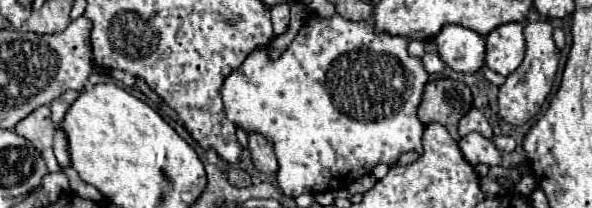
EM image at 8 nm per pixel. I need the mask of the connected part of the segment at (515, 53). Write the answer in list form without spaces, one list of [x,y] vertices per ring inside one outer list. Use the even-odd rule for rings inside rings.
[[[509,22],[497,26],[487,36],[487,56],[485,66],[501,76],[507,76],[519,68],[525,54],[525,38],[523,24]]]

